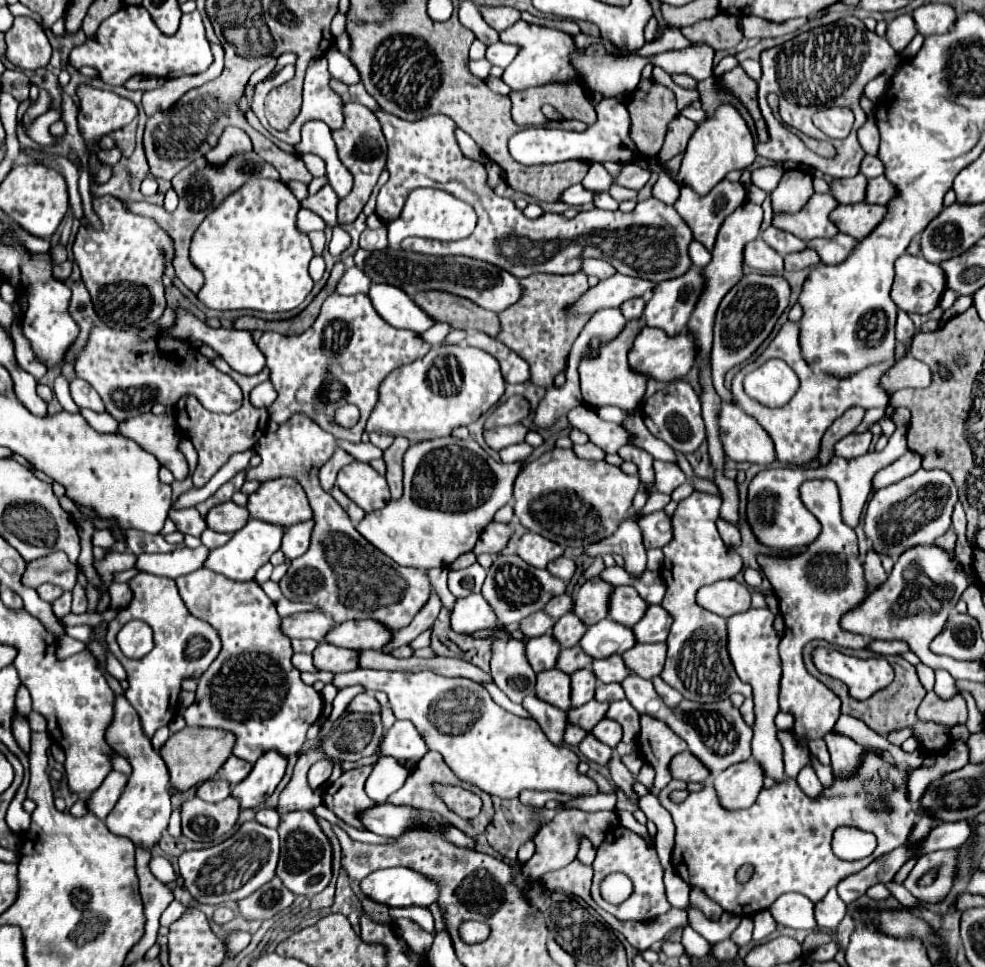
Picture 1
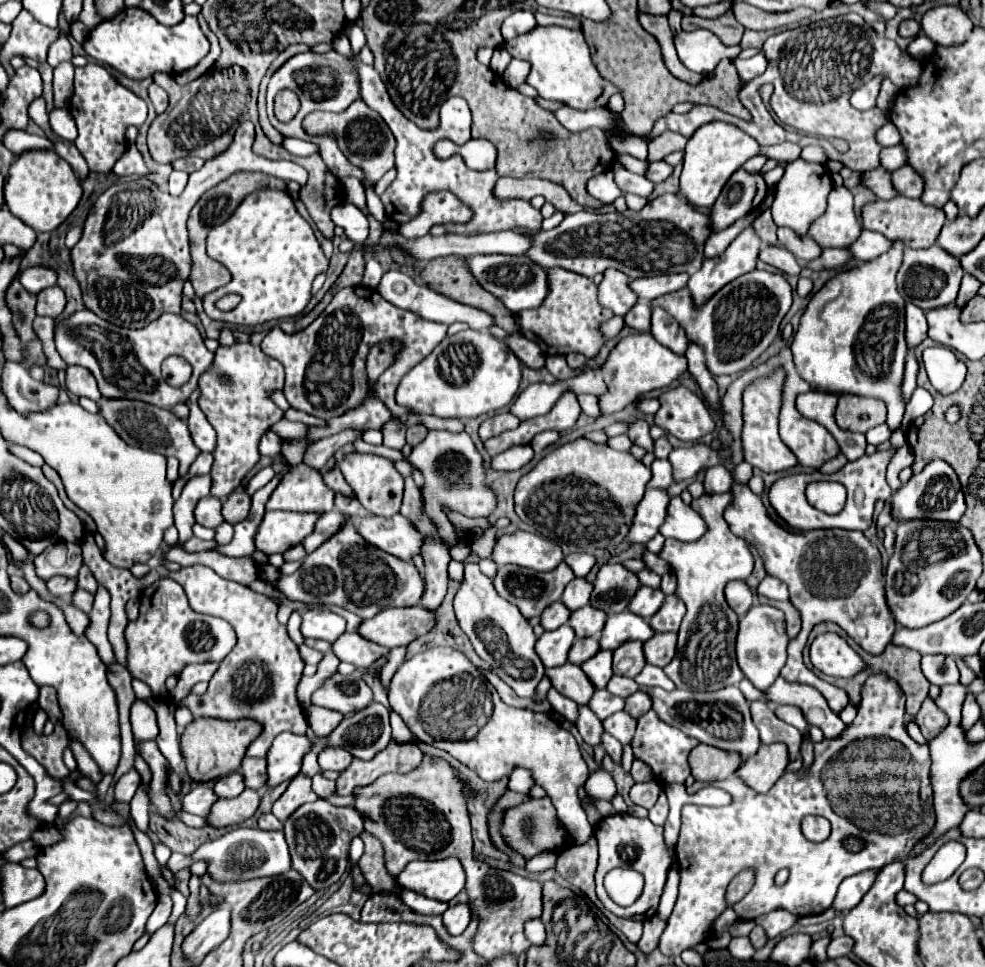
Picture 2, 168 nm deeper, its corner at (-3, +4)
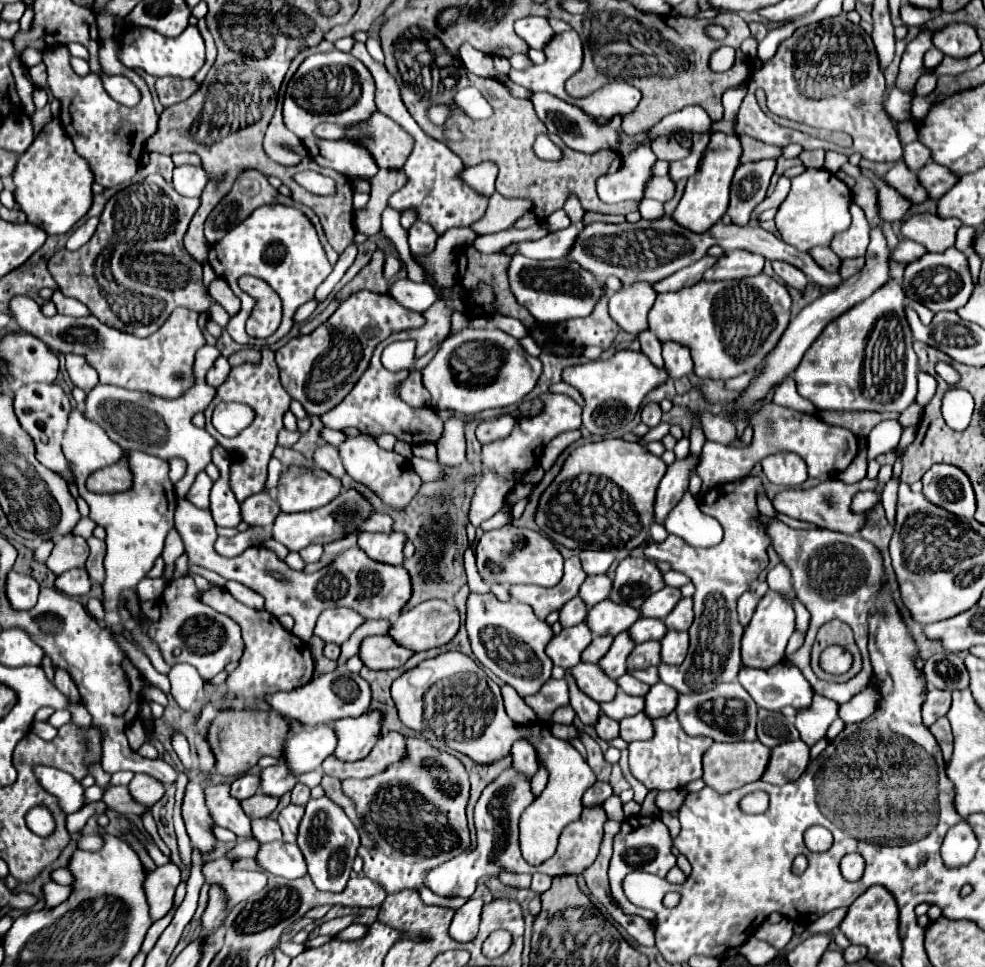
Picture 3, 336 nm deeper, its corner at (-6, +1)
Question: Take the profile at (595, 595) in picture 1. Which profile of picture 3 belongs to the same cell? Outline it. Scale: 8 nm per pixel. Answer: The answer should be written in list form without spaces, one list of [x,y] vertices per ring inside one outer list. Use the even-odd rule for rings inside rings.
[[[626,557],[614,575],[614,587],[610,599],[614,603],[626,603],[630,607],[640,607],[648,595],[664,587],[662,571],[650,559]]]

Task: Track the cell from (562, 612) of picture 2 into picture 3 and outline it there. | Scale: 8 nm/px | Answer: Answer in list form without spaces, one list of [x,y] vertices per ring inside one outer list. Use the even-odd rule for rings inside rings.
[[[580,597],[570,599],[562,609],[560,609],[560,623],[562,627],[574,627],[582,623],[588,617],[588,607]]]

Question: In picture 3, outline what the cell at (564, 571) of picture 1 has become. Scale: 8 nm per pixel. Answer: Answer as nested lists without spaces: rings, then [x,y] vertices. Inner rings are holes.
[[[580,551],[580,561],[588,575],[598,575],[610,569],[614,555],[610,551]]]

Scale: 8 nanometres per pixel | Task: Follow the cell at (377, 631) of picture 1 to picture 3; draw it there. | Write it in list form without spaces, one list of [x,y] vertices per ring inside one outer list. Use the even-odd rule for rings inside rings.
[[[430,599],[430,601],[420,603],[412,611],[402,613],[396,621],[392,621],[390,635],[402,647],[408,647],[412,651],[428,651],[432,647],[442,647],[448,641],[452,641],[456,637],[458,629],[460,629],[460,613],[458,613],[456,605],[448,603],[444,599]]]

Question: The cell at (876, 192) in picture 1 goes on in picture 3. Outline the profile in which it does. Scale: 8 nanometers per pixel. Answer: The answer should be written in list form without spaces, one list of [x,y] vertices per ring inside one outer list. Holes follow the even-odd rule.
[[[930,161],[928,165],[924,165],[920,171],[920,183],[926,187],[930,199],[940,199],[952,185],[956,185],[958,177],[956,173],[948,171],[948,167],[940,167],[938,163]]]

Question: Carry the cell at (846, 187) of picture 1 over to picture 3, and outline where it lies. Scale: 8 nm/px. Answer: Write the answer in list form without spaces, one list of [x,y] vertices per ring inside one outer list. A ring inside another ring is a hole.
[[[896,163],[886,175],[884,179],[898,189],[902,195],[908,195],[908,199],[912,203],[924,203],[928,199],[928,193],[924,191],[924,187],[918,181],[918,175],[914,171],[910,171],[904,163]]]

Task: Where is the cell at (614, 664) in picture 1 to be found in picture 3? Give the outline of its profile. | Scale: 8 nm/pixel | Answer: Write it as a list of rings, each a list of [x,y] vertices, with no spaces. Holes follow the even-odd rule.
[[[648,641],[634,647],[634,651],[628,657],[628,669],[646,669],[650,665],[660,665],[660,643]]]

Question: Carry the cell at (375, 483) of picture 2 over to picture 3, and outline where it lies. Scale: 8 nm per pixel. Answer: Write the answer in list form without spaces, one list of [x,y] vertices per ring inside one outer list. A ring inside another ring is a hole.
[[[356,435],[356,437],[346,437],[340,443],[340,457],[344,463],[344,469],[350,477],[354,477],[356,481],[368,485],[370,489],[374,489],[388,505],[392,507],[404,507],[410,503],[410,499],[418,493],[422,479],[414,473],[414,469],[410,467],[408,459],[404,459],[402,455],[398,455],[396,451],[386,451],[376,443],[376,437],[372,435]]]

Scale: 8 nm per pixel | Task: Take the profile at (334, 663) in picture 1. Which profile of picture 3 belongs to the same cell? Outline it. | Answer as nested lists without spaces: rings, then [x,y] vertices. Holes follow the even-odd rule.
[[[374,635],[362,641],[360,659],[374,671],[402,667],[414,655],[412,649],[400,647],[390,635]]]

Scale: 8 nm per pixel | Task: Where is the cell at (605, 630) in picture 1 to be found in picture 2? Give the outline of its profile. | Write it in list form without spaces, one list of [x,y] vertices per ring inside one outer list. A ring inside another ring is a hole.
[[[619,612],[611,614],[605,622],[605,628],[601,632],[599,644],[601,650],[613,650],[621,646],[627,640],[649,640],[655,632],[649,628],[649,622],[633,612]]]

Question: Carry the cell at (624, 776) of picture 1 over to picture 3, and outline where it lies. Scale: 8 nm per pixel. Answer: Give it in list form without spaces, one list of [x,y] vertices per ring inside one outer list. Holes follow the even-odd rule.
[[[600,715],[600,719],[596,721],[596,733],[604,739],[604,741],[610,741],[614,737],[618,737],[618,731],[620,731],[620,723],[616,719],[608,719],[608,715]]]

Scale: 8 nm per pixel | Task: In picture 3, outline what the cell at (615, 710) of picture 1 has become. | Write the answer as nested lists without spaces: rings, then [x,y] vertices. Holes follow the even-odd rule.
[[[656,683],[648,691],[648,695],[644,697],[646,699],[644,713],[648,717],[652,717],[652,719],[664,717],[664,715],[668,715],[668,713],[672,713],[676,709],[676,697],[678,697],[676,689],[668,687],[664,683]]]

